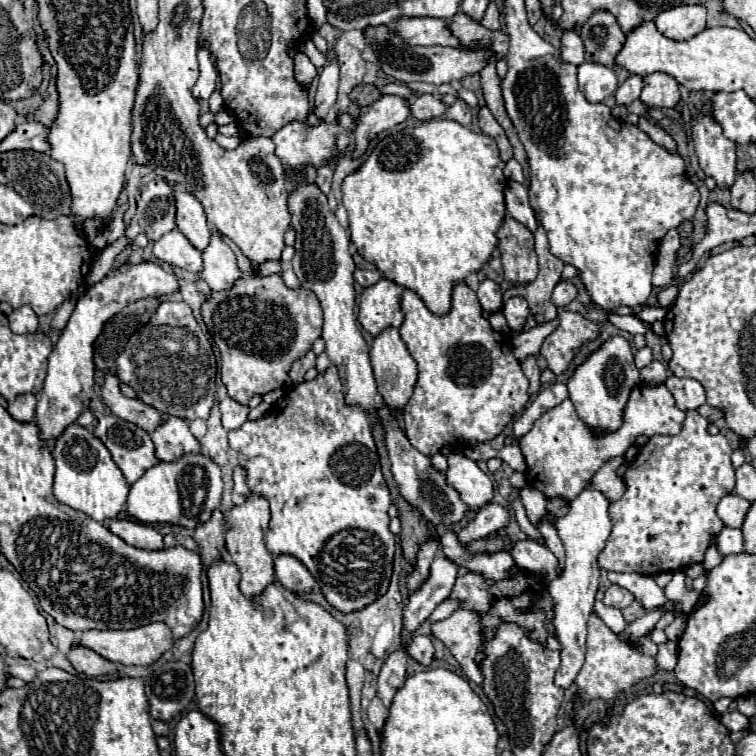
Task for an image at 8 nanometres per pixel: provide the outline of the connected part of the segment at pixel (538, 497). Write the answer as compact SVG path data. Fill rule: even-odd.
M526 485L520 493L522 497L522 503L526 507L526 513L528 513L528 519L532 521L534 527L540 525L540 519L546 517L546 509L544 509L544 495L538 491L538 489L532 489L530 485Z

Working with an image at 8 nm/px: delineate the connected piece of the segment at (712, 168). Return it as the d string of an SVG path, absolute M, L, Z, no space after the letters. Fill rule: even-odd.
M696 111L696 115L692 117L692 139L694 139L694 149L702 171L710 175L720 189L732 185L736 179L736 145L722 135L720 123L710 113Z

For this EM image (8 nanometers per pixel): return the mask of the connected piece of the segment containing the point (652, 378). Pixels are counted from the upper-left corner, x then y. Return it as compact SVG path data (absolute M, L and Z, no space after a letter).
M652 361L650 365L646 365L646 367L640 371L640 379L642 379L642 383L646 383L646 385L660 385L660 383L666 381L666 377L668 377L668 371L666 371L666 367L664 367L662 363L658 363L658 361Z

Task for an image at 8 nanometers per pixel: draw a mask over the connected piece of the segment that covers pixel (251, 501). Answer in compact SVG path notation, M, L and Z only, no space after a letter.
M256 493L246 497L246 503L240 507L234 507L232 511L226 513L226 549L234 561L234 565L240 569L242 581L240 581L240 591L246 597L256 597L260 595L268 585L274 583L274 563L272 555L264 545L264 533L270 523L270 507L268 501Z

